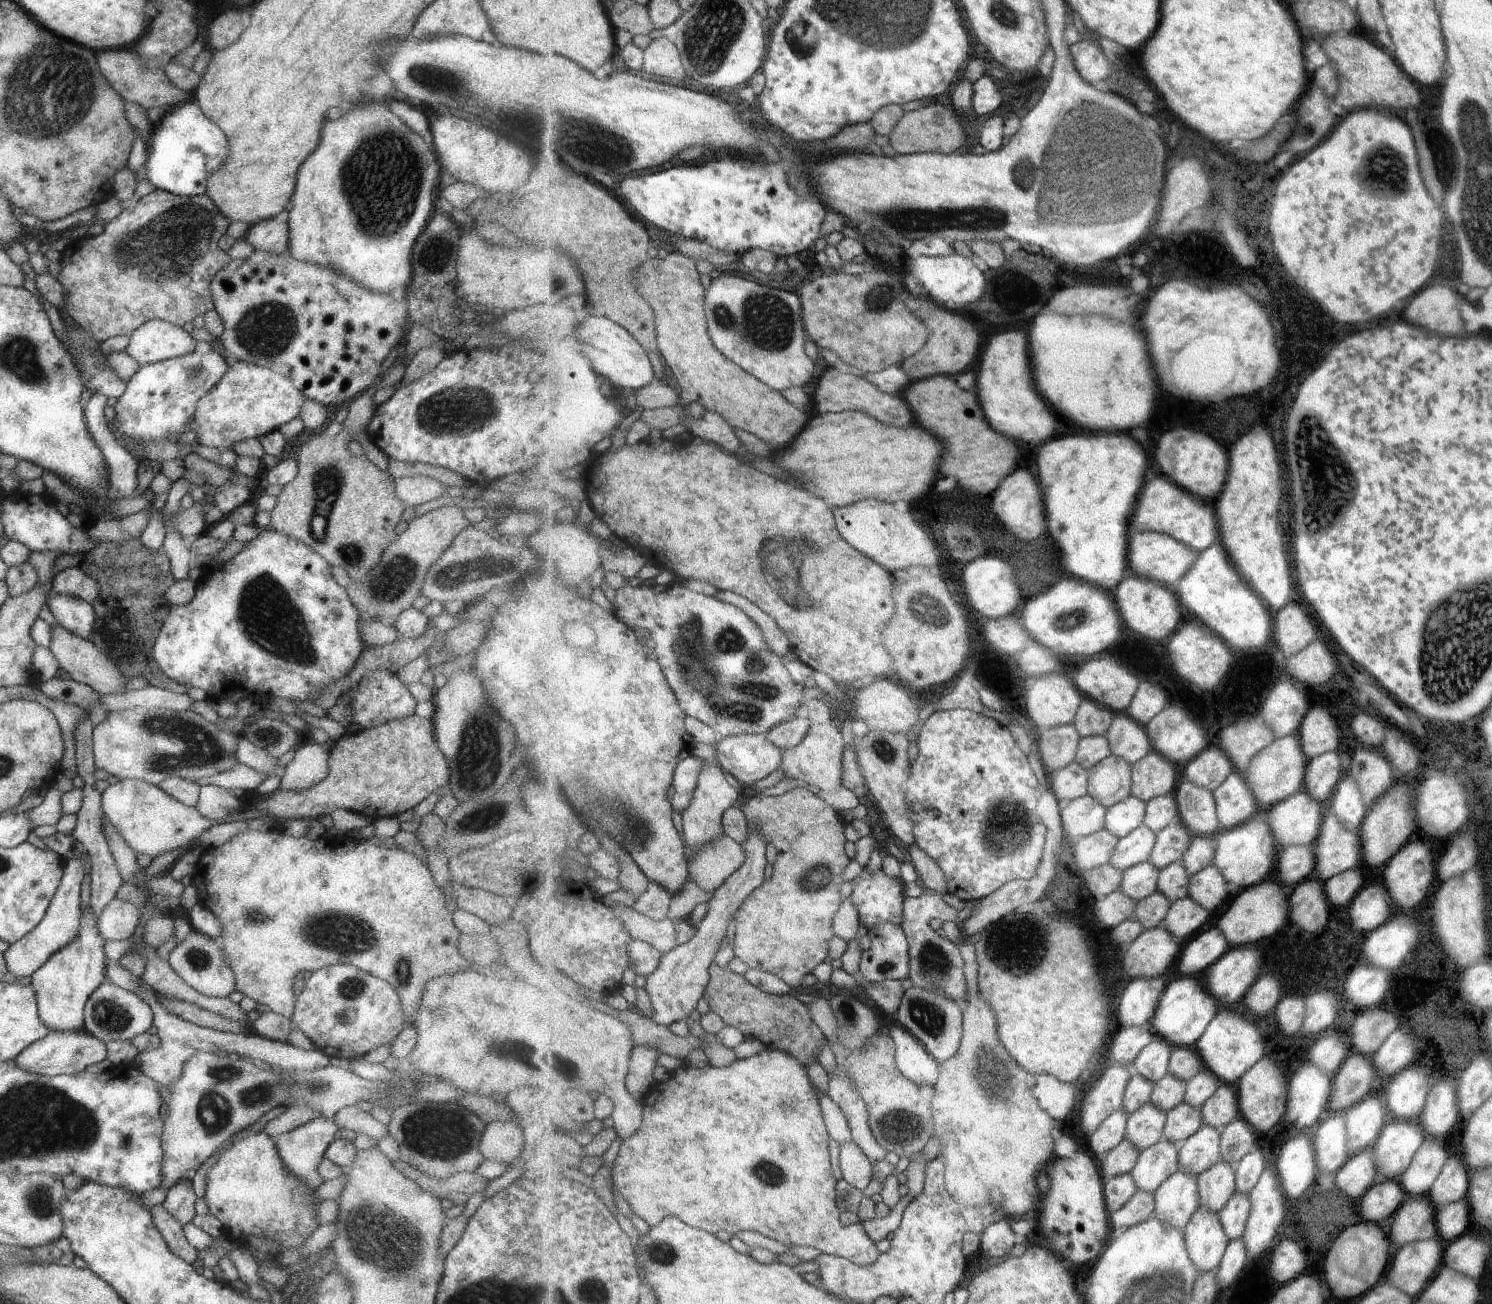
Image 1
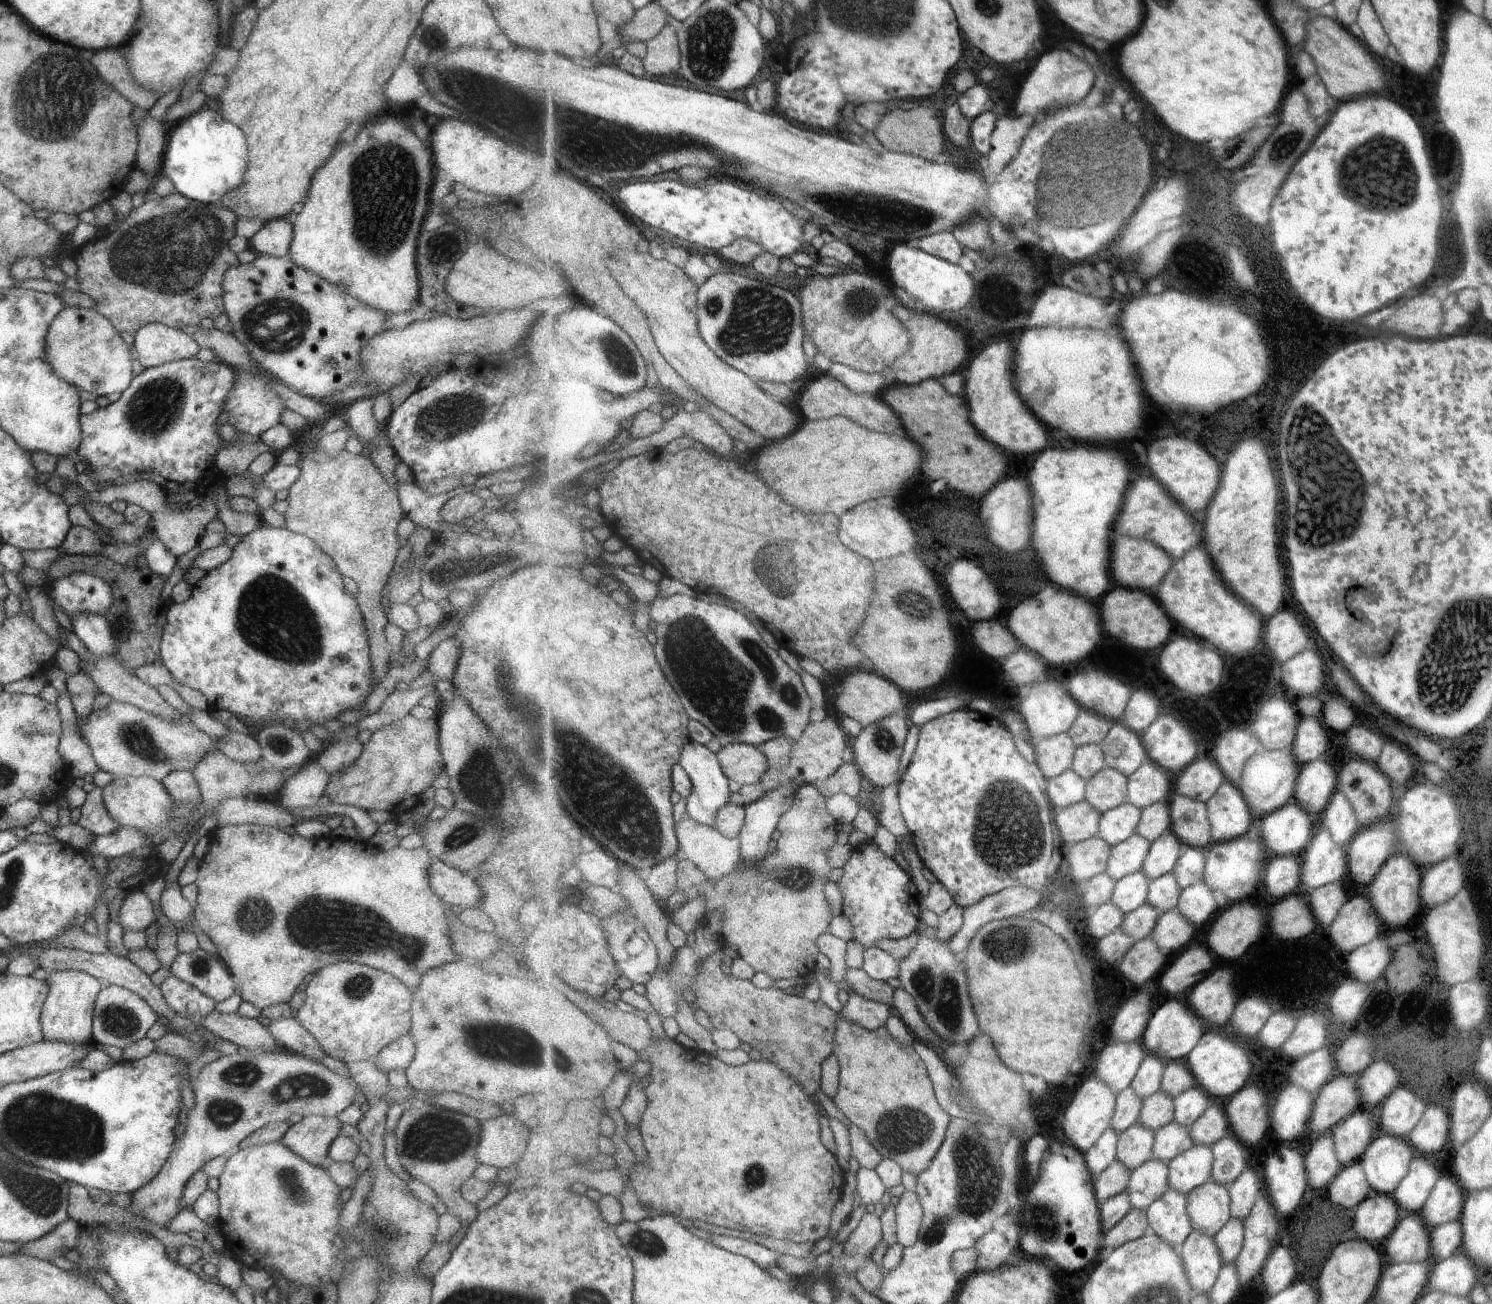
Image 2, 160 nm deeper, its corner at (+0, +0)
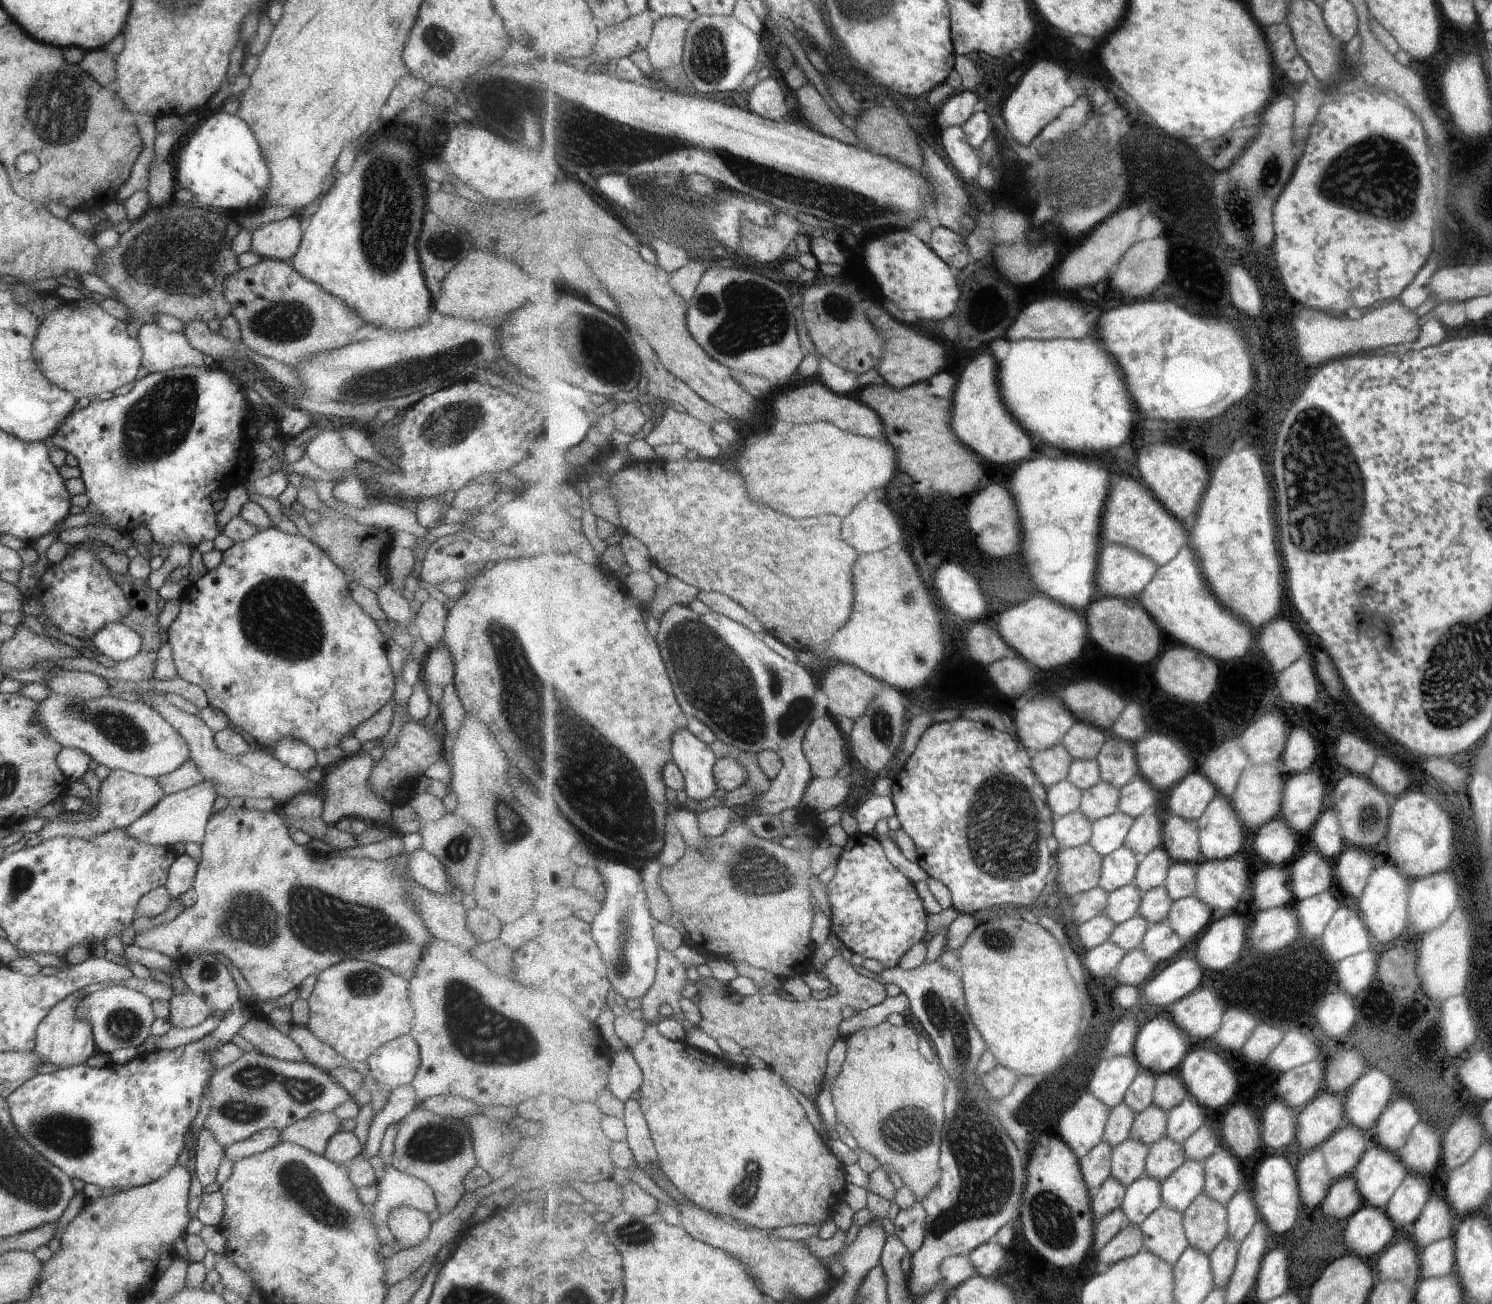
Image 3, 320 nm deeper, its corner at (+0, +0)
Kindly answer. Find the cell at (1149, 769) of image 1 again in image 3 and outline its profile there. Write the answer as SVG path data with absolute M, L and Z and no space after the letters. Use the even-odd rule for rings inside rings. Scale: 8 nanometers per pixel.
M1138 776L1131 784L1121 789L1119 811L1137 819L1157 804L1157 792L1159 790L1147 778Z

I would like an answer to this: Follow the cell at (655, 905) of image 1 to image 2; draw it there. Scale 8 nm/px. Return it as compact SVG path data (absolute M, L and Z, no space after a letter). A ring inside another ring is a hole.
M680 856L667 857L645 874L647 886L651 889L659 904L665 904L673 894L678 892L678 861Z

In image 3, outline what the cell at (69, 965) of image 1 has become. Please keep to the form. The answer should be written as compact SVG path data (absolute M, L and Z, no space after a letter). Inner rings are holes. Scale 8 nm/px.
M77 991L67 994L37 1024L34 1052L41 1058L41 1062L58 1067L71 1067L77 1064L85 1064L88 1058L98 1051L94 1046L91 1033L91 1024L83 1018L77 1018L75 1006L83 1000L84 992Z

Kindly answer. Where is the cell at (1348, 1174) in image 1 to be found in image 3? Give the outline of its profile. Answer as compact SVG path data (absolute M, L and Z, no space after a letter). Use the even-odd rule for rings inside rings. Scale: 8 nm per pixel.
M1351 1174L1342 1177L1341 1180L1334 1180L1327 1199L1322 1203L1323 1212L1335 1220L1348 1218L1354 1215L1355 1210L1361 1206L1359 1196L1361 1194Z

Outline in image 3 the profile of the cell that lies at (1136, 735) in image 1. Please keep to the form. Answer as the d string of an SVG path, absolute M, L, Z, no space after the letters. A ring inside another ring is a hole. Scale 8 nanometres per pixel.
M1109 736L1098 757L1102 781L1123 789L1140 776L1135 745Z

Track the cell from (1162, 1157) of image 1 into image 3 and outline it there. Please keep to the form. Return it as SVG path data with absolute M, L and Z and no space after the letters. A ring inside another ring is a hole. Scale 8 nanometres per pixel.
M1144 1175L1129 1186L1122 1208L1130 1224L1143 1225L1157 1208L1167 1204L1163 1200L1163 1183L1159 1178Z

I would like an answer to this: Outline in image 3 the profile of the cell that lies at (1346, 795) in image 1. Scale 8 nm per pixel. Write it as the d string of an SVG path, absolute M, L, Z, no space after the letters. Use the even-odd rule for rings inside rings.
M1331 809L1319 816L1313 832L1313 848L1325 858L1335 858L1343 850L1342 826L1339 825L1338 813Z

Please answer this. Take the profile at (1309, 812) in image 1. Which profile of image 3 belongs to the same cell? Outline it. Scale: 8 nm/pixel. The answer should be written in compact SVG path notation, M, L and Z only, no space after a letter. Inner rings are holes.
M1281 816L1258 828L1253 838L1253 848L1263 866L1287 864L1297 852L1299 834L1295 834Z

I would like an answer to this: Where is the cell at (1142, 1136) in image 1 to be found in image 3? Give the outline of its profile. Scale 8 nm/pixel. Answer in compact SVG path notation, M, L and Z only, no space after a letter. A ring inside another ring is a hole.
M1127 1138L1125 1142L1114 1147L1111 1176L1129 1189L1131 1184L1145 1175L1149 1152L1149 1144Z

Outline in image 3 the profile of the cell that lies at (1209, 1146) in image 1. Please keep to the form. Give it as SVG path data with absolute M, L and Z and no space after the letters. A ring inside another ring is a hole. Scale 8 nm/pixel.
M1186 1160L1163 1183L1163 1200L1166 1206L1185 1213L1193 1200L1204 1193L1207 1170L1204 1161Z

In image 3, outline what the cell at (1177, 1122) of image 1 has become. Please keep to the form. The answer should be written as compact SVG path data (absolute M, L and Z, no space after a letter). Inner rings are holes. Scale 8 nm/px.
M1168 1135L1161 1142L1155 1142L1150 1146L1149 1155L1145 1175L1159 1178L1159 1182L1167 1180L1187 1158L1184 1144L1171 1140Z

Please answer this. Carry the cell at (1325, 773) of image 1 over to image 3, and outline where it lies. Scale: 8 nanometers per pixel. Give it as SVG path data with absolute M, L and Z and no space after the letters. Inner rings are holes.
M1311 770L1287 781L1281 817L1299 834L1313 828L1321 816L1325 784Z

